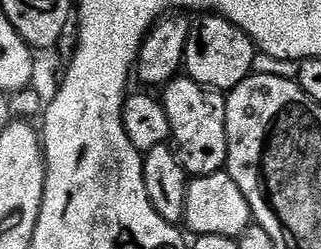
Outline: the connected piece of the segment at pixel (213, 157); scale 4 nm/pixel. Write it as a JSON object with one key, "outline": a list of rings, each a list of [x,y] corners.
{"outline":[[[177,78],[163,85],[162,103],[172,127],[171,143],[177,160],[189,177],[209,176],[221,171],[228,162],[226,134],[226,96],[214,88],[203,88],[198,82]]]}

